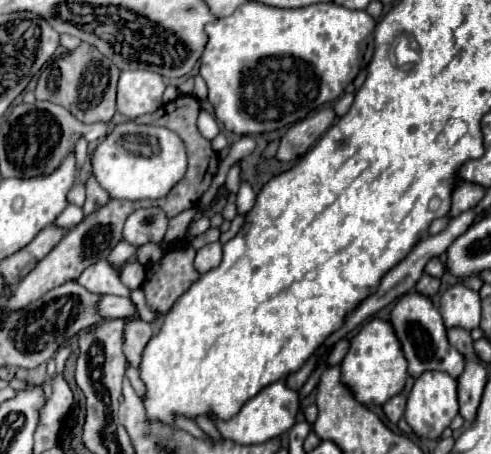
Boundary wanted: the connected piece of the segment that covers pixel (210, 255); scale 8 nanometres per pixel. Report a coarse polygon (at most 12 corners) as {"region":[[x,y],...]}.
{"region":[[221,242],[197,250],[193,266],[209,272],[221,260]]}

